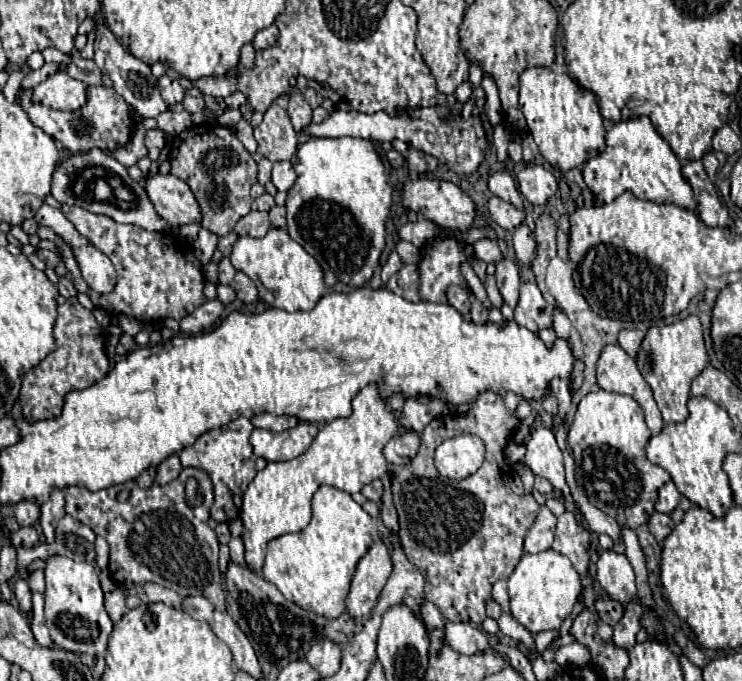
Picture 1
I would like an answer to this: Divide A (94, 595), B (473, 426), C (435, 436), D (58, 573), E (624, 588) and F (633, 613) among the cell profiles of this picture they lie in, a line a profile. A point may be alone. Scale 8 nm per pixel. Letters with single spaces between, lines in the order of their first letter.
A D
B C
E
F

